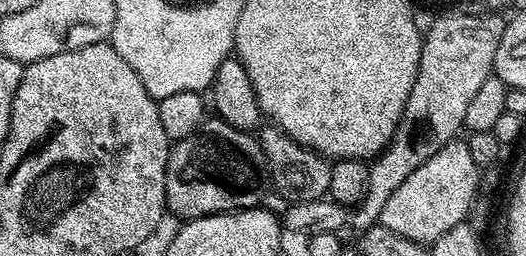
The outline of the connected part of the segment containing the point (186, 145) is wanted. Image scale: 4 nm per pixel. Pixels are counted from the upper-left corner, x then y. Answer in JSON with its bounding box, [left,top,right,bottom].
[165,116,270,220]

